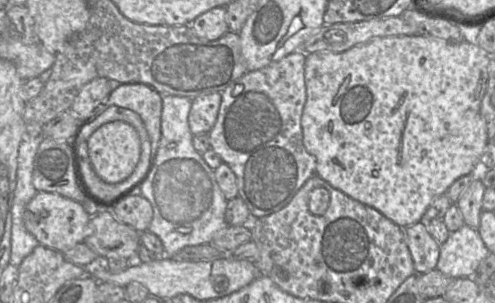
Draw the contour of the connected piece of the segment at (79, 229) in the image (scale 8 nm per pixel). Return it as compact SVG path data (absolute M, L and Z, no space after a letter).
M39 191L25 207L23 224L26 230L37 239L39 244L64 253L84 241L88 234L90 218L82 203L58 193Z

